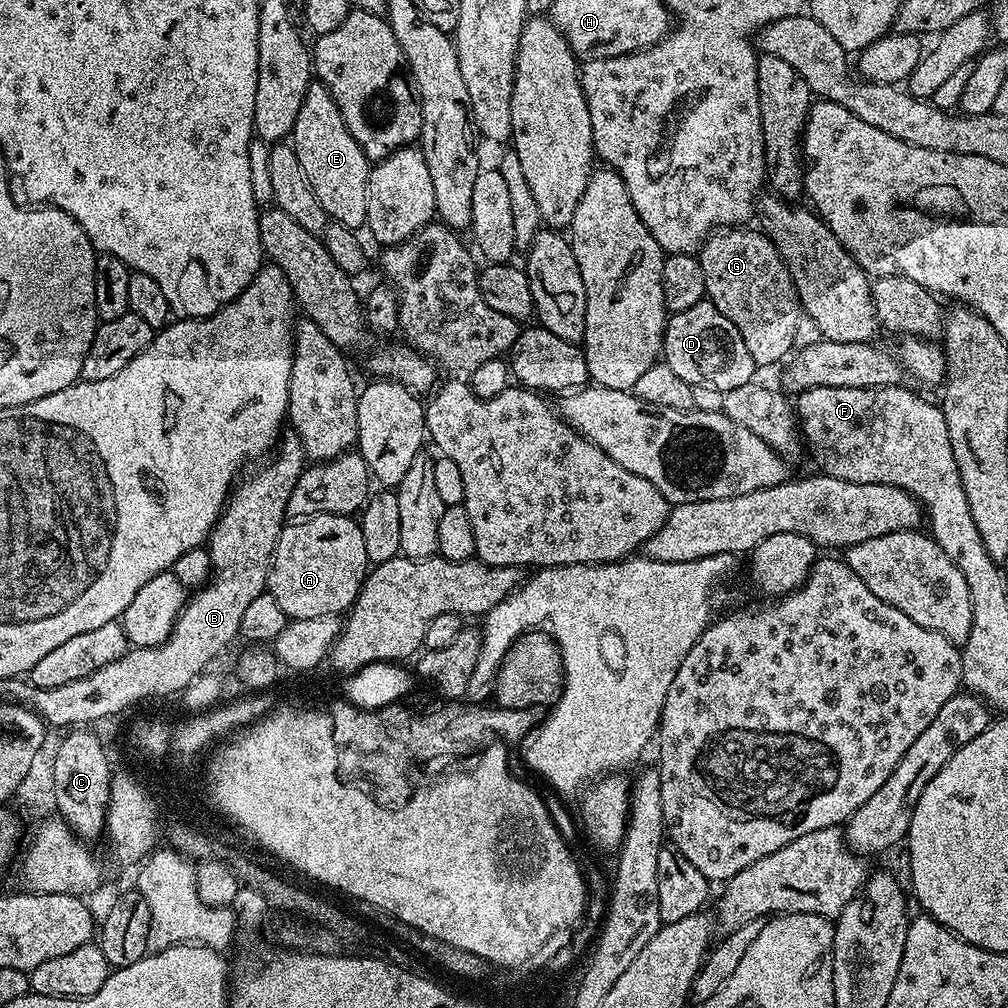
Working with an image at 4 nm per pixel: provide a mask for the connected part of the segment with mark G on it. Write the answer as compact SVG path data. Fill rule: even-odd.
M732 226L717 231L700 245L698 255L702 274L706 274L707 299L718 306L718 310L722 310L722 314L726 314L734 326L738 326L738 334L742 334L742 342L746 342L746 350L750 350L750 358L754 358L757 366L776 364L794 349L794 333L802 314L800 299L787 263L773 246L772 239L765 236L763 231L747 232L746 229L744 226Z

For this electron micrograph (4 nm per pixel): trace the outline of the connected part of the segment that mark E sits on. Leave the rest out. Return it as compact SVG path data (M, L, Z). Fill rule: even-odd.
M309 84L290 133L290 143L298 154L298 162L302 162L310 190L314 190L314 198L326 210L329 221L353 230L363 229L368 223L366 190L370 161L362 146L354 142L350 130L346 130L346 122L325 84Z

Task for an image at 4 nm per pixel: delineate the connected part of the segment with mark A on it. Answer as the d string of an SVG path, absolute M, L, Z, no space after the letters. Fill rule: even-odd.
M310 516L285 523L283 530L280 531L280 537L274 546L272 565L268 571L267 591L271 592L274 602L282 606L289 620L340 616L351 609L369 571L366 545L362 542L362 530L352 516Z

